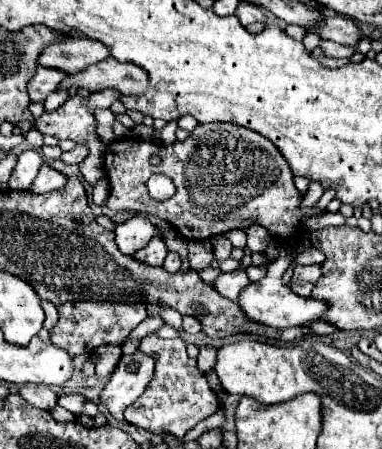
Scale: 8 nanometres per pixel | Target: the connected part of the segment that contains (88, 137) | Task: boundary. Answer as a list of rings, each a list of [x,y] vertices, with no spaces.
[[[107,89],[107,91],[95,91],[95,93],[91,93],[89,97],[79,97],[79,95],[73,95],[73,97],[69,97],[57,111],[53,111],[53,113],[43,113],[39,119],[35,119],[35,125],[37,125],[37,129],[41,131],[41,133],[45,133],[45,135],[53,135],[55,139],[73,139],[73,141],[77,141],[77,143],[81,143],[81,145],[85,145],[87,149],[89,149],[89,155],[79,163],[79,169],[81,169],[81,173],[83,173],[83,179],[89,183],[89,185],[95,185],[95,181],[99,179],[99,177],[103,177],[103,155],[105,155],[105,149],[107,149],[107,145],[99,139],[99,135],[97,135],[97,119],[95,119],[95,111],[97,109],[107,109],[107,107],[111,107],[117,99],[121,97],[121,93],[119,91],[111,91],[111,89]]]

